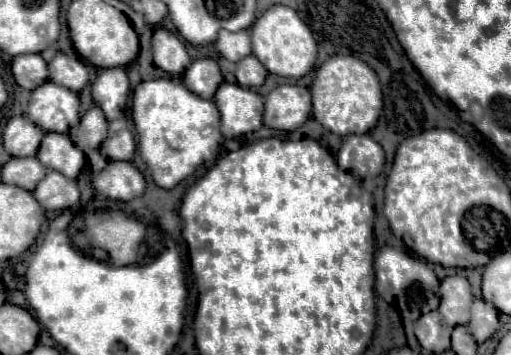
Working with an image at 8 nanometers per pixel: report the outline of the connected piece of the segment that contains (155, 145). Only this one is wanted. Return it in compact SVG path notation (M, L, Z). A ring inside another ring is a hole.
M157 78L139 82L133 90L133 124L139 136L141 160L161 188L175 188L201 164L215 160L219 154L221 130L215 102L191 94L181 80Z

